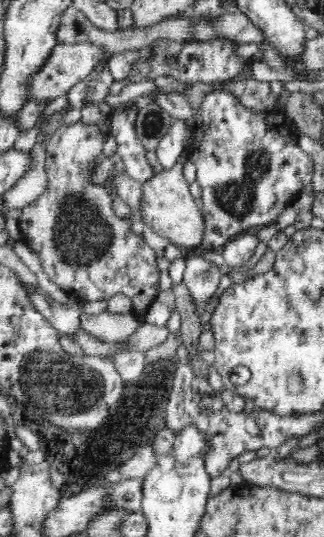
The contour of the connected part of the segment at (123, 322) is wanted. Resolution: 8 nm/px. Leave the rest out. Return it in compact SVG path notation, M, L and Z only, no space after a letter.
M105 311L94 316L81 314L80 320L84 330L96 340L114 344L128 338L138 325L144 323L144 316L135 318L132 313L112 314Z

